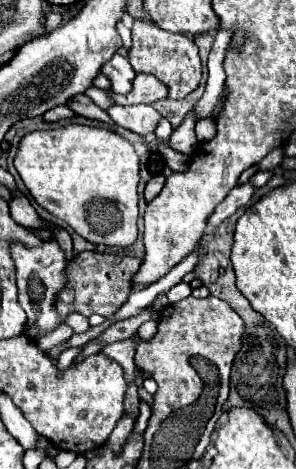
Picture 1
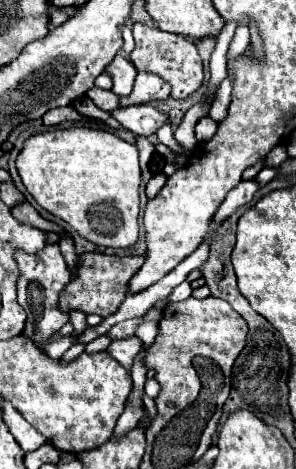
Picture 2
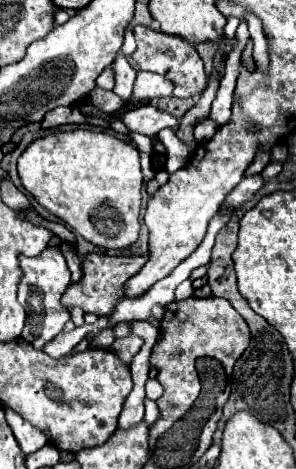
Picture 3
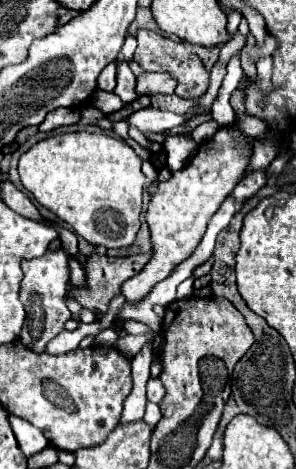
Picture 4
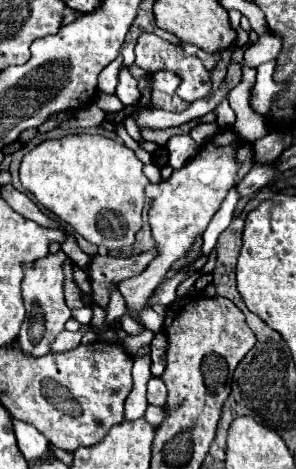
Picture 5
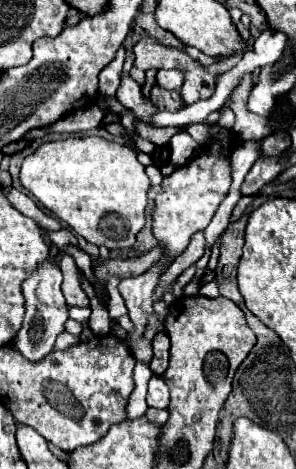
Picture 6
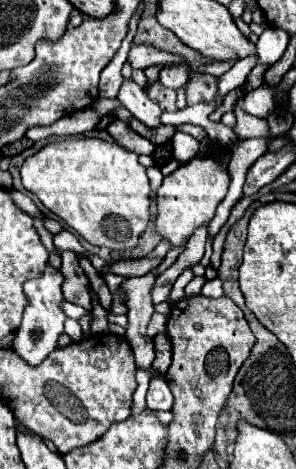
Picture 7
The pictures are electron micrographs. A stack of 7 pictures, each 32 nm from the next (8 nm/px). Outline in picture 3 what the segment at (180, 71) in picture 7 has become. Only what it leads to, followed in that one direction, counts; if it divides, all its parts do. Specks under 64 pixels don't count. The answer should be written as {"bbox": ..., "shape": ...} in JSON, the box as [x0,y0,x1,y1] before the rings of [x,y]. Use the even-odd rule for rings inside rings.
{"bbox":[134,72,172,100],"shape":[[[140,72],[134,84],[134,100],[152,100],[158,96],[170,96],[172,82],[166,76],[158,76],[154,72]]]}

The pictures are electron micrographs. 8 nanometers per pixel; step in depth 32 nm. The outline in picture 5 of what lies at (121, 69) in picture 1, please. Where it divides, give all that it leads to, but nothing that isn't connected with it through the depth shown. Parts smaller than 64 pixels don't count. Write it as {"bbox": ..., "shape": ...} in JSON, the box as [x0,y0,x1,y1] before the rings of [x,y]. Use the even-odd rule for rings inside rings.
{"bbox":[116,68,140,106],"shape":[[[122,68],[120,72],[120,82],[116,88],[116,96],[120,98],[120,102],[124,106],[136,106],[140,102],[140,90],[138,90],[138,82],[132,78],[132,74],[128,72],[128,68]]]}

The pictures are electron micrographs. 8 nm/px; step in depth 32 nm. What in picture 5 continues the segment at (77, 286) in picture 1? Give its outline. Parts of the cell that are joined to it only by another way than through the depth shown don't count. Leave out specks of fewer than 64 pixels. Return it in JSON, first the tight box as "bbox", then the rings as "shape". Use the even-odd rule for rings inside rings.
{"bbox":[84,248,156,308],"shape":[[[156,248],[138,256],[130,256],[130,258],[110,258],[110,256],[100,256],[100,254],[94,256],[90,262],[92,296],[84,294],[86,304],[90,306],[92,302],[96,302],[98,306],[106,308],[110,300],[110,288],[126,278],[132,278],[144,272],[144,268],[154,260],[154,256],[156,256]]]}

